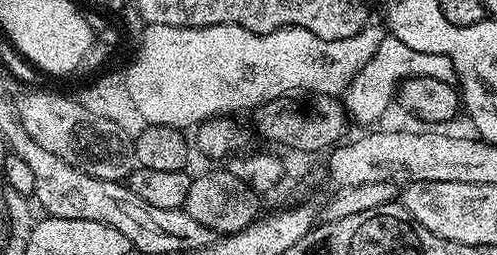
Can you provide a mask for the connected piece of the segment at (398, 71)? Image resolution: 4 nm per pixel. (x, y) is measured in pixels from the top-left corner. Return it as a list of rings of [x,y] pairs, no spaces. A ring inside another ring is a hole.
[[[387,36],[379,48],[375,48],[375,56],[363,64],[363,68],[351,80],[351,84],[346,88],[343,95],[343,101],[346,111],[354,123],[373,122],[385,109],[388,108],[389,102],[394,101],[395,95],[402,82],[406,78],[415,78],[418,74],[431,76],[435,80],[444,82],[453,82],[455,75],[453,65],[447,56],[442,54],[428,54],[427,52],[415,52],[415,48],[407,48],[403,40]]]

